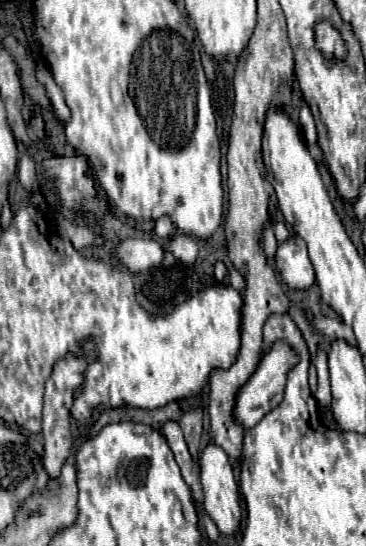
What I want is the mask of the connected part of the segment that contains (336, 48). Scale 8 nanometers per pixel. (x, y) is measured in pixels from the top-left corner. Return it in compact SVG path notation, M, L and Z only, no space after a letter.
M328 18L318 20L318 24L314 26L314 42L324 58L346 60L346 42Z

